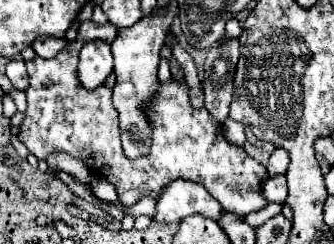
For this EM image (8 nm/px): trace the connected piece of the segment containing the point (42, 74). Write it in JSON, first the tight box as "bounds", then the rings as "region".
{"bounds":[19,21,267,217],"region":[[[83,21],[79,31],[77,31],[77,39],[73,43],[67,43],[67,47],[53,59],[41,59],[35,57],[31,61],[27,61],[27,73],[29,73],[29,87],[25,91],[27,95],[27,113],[25,113],[25,121],[19,127],[19,141],[29,149],[29,153],[33,153],[37,159],[47,159],[47,155],[51,155],[53,151],[65,151],[75,159],[83,159],[91,169],[99,171],[109,183],[113,183],[117,187],[117,195],[119,201],[125,207],[131,207],[135,203],[139,203],[141,197],[153,197],[155,201],[161,197],[163,189],[175,181],[175,179],[185,179],[185,181],[193,181],[203,185],[209,195],[213,195],[225,211],[231,211],[239,217],[251,213],[251,211],[259,211],[263,207],[267,207],[267,199],[263,197],[263,179],[267,179],[267,169],[257,163],[255,159],[251,159],[241,147],[231,145],[225,137],[223,137],[223,129],[219,129],[219,121],[211,119],[211,115],[207,115],[207,109],[195,109],[189,103],[189,87],[185,81],[177,81],[171,79],[167,83],[159,85],[159,91],[155,95],[155,99],[151,101],[151,105],[147,107],[151,125],[153,125],[153,147],[151,147],[151,155],[143,157],[143,159],[123,159],[123,149],[119,143],[119,119],[117,119],[117,111],[111,103],[111,89],[109,87],[97,87],[95,91],[83,91],[83,87],[79,87],[79,79],[75,75],[77,71],[77,59],[79,59],[79,47],[83,47],[83,43],[87,41],[95,41],[95,39],[103,39],[113,43],[113,39],[117,37],[117,27],[113,23],[105,23],[105,25],[97,25],[93,21]]]}

